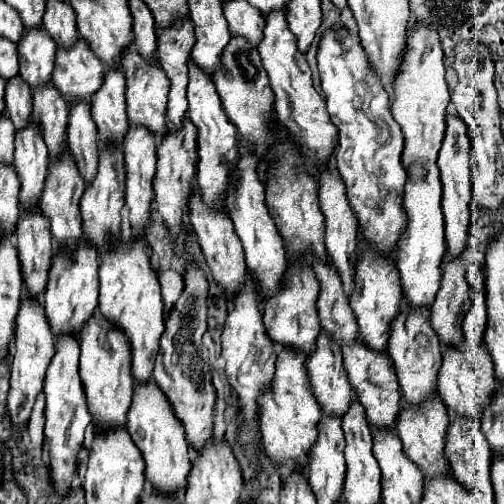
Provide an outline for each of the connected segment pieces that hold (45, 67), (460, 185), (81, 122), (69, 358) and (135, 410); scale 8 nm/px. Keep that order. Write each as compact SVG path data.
M43 27L25 29L21 41L17 43L19 73L31 89L51 81L55 47L55 41Z
M447 115L445 119L445 139L439 151L439 169L441 169L441 183L443 183L443 219L445 219L445 243L447 243L447 259L457 257L465 251L467 245L467 227L469 227L469 203L471 203L471 171L469 171L469 157L471 157L471 141L469 141L469 127L461 117Z
M77 101L69 109L67 125L67 145L77 159L77 167L85 181L91 181L97 173L97 127L91 117L91 105L87 101Z
M63 333L57 337L55 343L55 355L49 363L47 375L45 375L45 395L47 395L47 405L45 405L45 437L49 441L49 459L51 459L51 479L55 483L55 489L59 493L65 493L71 487L75 469L77 469L77 453L83 447L83 433L85 427L93 421L89 407L87 407L87 397L85 389L79 377L79 339L71 337L69 333Z
M153 379L145 383L135 383L133 387L133 401L127 413L127 431L133 437L135 445L141 449L145 459L145 477L151 481L155 489L159 489L165 495L175 495L185 489L187 475L191 469L189 459L189 445L185 439L183 423L177 419L173 405L165 397L161 389L157 389Z

